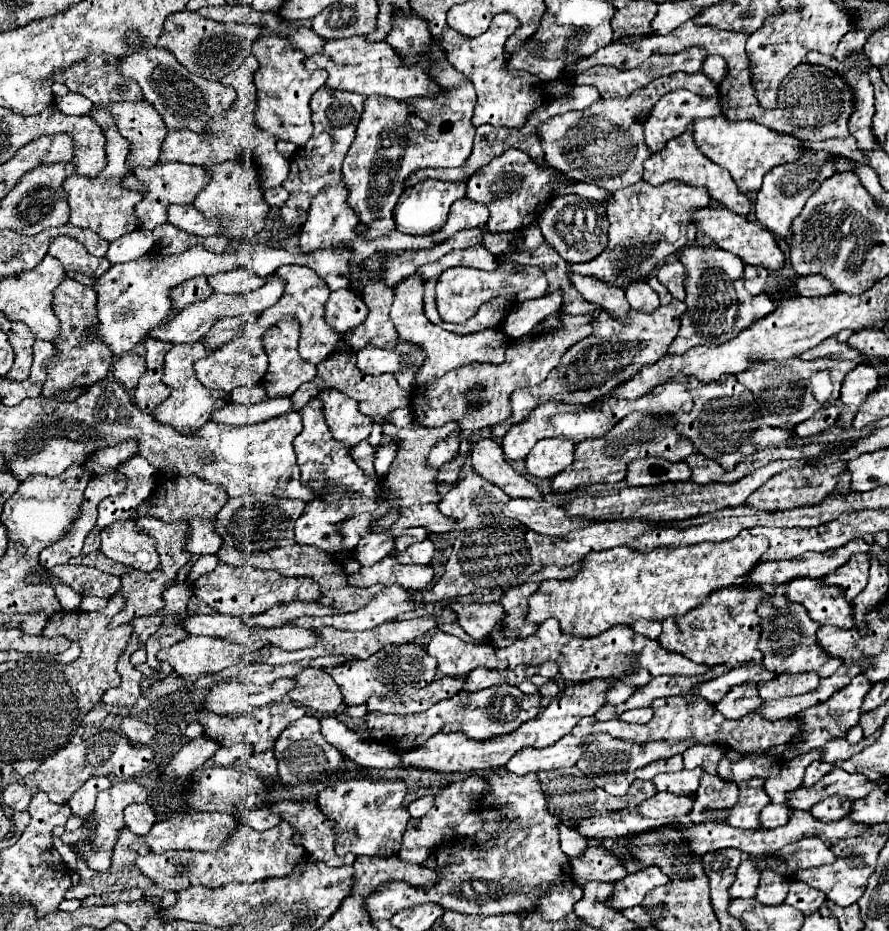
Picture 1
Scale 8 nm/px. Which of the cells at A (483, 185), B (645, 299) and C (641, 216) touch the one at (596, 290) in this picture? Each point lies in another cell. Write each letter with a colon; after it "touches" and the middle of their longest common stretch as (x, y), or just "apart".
A: apart
B: touches (626, 299)
C: touches (597, 277)

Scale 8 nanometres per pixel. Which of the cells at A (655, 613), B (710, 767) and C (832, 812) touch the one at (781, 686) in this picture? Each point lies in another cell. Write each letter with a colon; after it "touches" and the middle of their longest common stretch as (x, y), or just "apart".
A: apart
B: apart
C: apart

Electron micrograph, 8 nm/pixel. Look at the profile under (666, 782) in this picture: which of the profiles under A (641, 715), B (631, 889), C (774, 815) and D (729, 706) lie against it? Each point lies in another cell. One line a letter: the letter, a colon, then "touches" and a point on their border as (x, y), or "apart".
A: apart
B: apart
C: apart
D: apart

